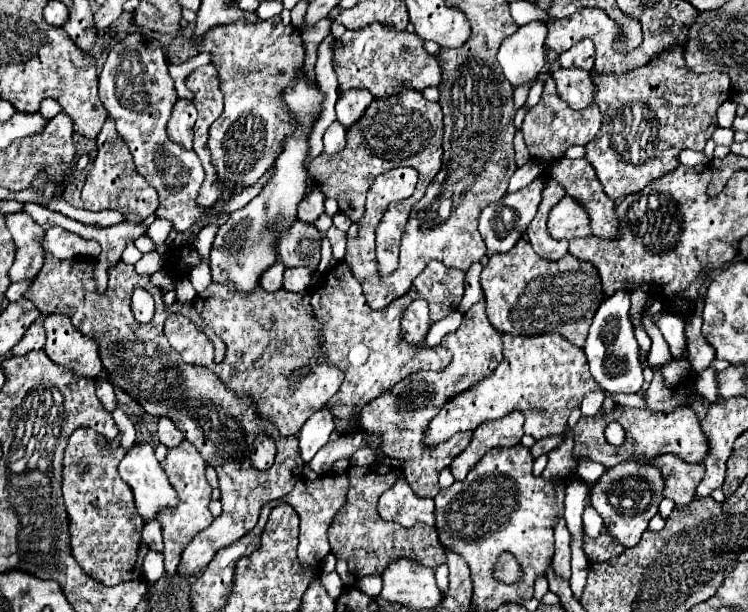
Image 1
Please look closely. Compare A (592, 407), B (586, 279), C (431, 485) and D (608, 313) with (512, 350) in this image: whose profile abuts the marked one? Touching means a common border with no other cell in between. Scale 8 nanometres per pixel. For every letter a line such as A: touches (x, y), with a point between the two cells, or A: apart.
A: touches (585, 396)
B: touches (544, 334)
C: touches (457, 393)
D: touches (589, 369)

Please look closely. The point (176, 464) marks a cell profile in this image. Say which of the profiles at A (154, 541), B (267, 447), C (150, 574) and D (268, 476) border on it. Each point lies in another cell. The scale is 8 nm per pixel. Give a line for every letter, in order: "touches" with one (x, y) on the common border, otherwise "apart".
A: touches (161, 534)
B: apart
C: touches (163, 562)
D: touches (189, 542)

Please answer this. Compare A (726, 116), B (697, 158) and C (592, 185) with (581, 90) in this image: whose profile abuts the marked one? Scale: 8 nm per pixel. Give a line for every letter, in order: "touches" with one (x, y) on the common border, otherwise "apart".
A: apart
B: apart
C: apart

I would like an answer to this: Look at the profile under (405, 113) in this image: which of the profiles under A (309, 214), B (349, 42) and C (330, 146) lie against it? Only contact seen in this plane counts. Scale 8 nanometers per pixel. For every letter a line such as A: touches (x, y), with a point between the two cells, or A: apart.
A: touches (319, 190)
B: touches (398, 92)
C: touches (342, 148)

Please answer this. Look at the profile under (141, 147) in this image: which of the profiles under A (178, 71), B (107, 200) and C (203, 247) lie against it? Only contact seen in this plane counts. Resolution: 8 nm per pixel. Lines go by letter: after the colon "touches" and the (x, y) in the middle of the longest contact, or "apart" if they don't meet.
A: touches (174, 82)
B: touches (133, 161)
C: touches (212, 224)

